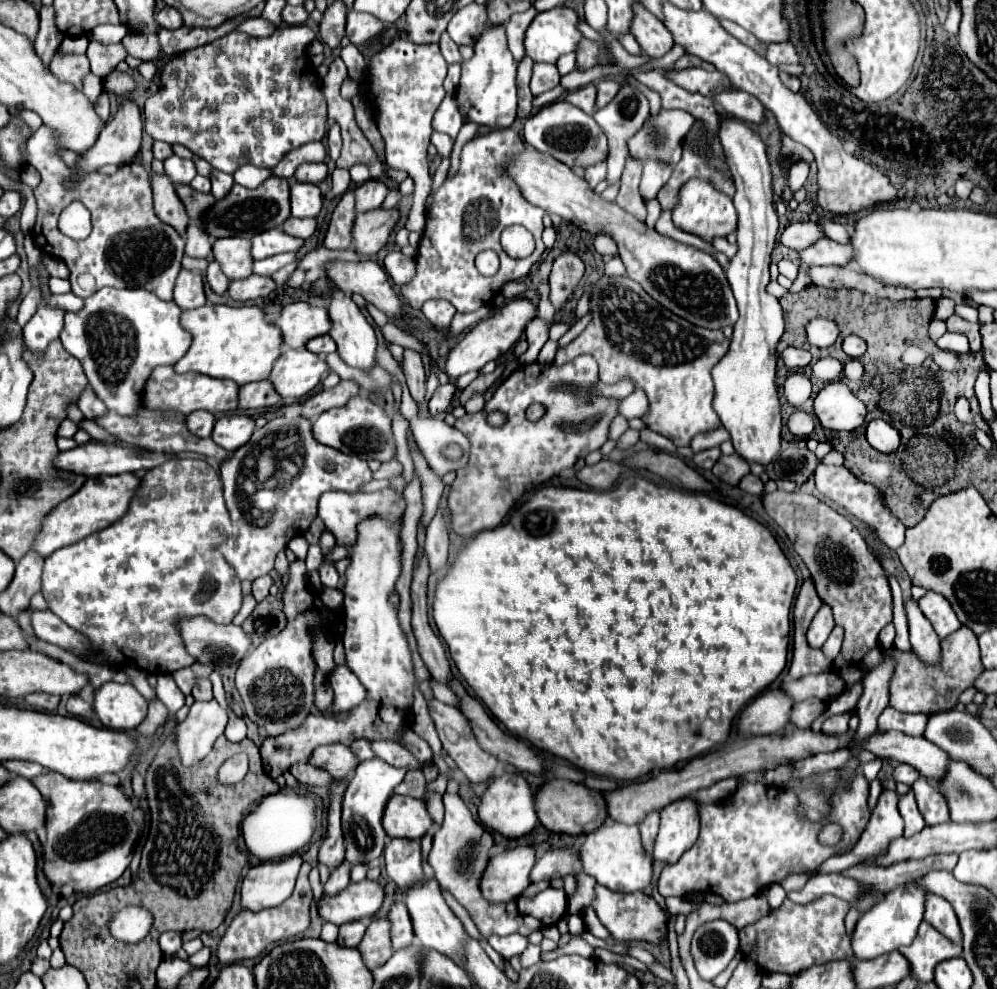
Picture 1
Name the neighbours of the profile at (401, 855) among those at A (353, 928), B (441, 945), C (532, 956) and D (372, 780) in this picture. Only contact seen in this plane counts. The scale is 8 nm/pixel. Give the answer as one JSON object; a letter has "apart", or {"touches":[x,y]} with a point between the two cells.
{"A":"apart","B":{"touches":[413,884]},"C":"apart","D":{"touches":[384,847]}}

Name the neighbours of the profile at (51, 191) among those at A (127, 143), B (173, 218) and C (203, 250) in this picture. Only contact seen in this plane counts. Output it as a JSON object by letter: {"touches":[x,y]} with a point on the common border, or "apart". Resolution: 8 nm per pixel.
{"A":{"touches":[88,173]},"B":{"touches":[156,213]},"C":{"touches":[184,245]}}

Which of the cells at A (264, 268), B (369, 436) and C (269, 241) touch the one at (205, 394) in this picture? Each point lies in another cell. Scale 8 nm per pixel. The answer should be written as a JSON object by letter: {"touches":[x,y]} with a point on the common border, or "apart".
{"A":"apart","B":"apart","C":"apart"}

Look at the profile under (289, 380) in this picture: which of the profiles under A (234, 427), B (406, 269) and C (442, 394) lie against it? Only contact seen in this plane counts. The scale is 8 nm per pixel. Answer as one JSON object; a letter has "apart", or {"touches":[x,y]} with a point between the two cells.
{"A":"apart","B":"apart","C":"apart"}

